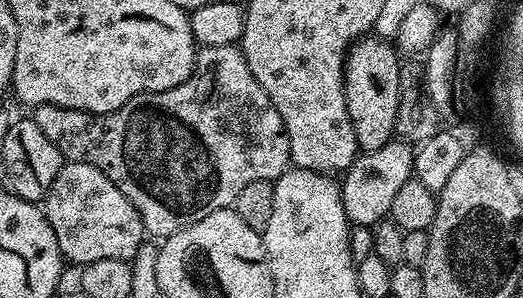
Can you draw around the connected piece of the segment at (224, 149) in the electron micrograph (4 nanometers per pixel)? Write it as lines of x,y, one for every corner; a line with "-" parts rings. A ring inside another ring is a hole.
237,46
201,48
196,55
194,74
188,76
183,83
160,93
144,93
132,97
124,105
120,105
120,109
107,115
93,115
80,109
64,109
60,105
40,105
33,108
32,117
36,121
36,125
40,125
44,137
48,137
48,141
52,141
52,145
56,145
56,149
60,149
63,160
72,163
87,163
100,169
100,173
104,173
104,177
108,177
108,181
112,181
112,185
116,185
116,189
120,189
120,193
124,193
124,197
128,197
128,201
138,210
143,228
149,234
151,231
152,234
158,235
157,237
176,233
180,229
200,221
200,217
208,217
208,213
216,213
225,207
233,208
236,197
240,197
240,189
244,189
244,185
252,185
252,181
279,179
285,171
291,170
292,167
290,142
288,133
284,129
284,121
280,117
280,113
276,113
276,105
272,105
268,93
264,93
264,89
260,89
260,81
256,81
256,77
252,77
252,69
248,69
248,61
242,56
242,52

